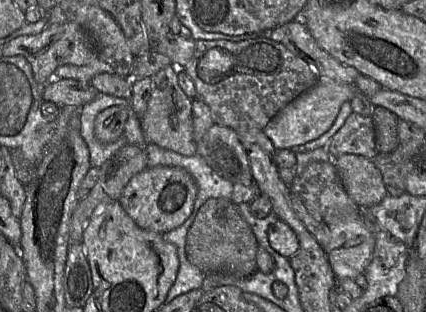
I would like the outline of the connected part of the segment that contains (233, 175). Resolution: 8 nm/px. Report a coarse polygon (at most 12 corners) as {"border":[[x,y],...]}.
{"border":[[213,124],[196,154],[233,184],[254,183],[232,128]]}

